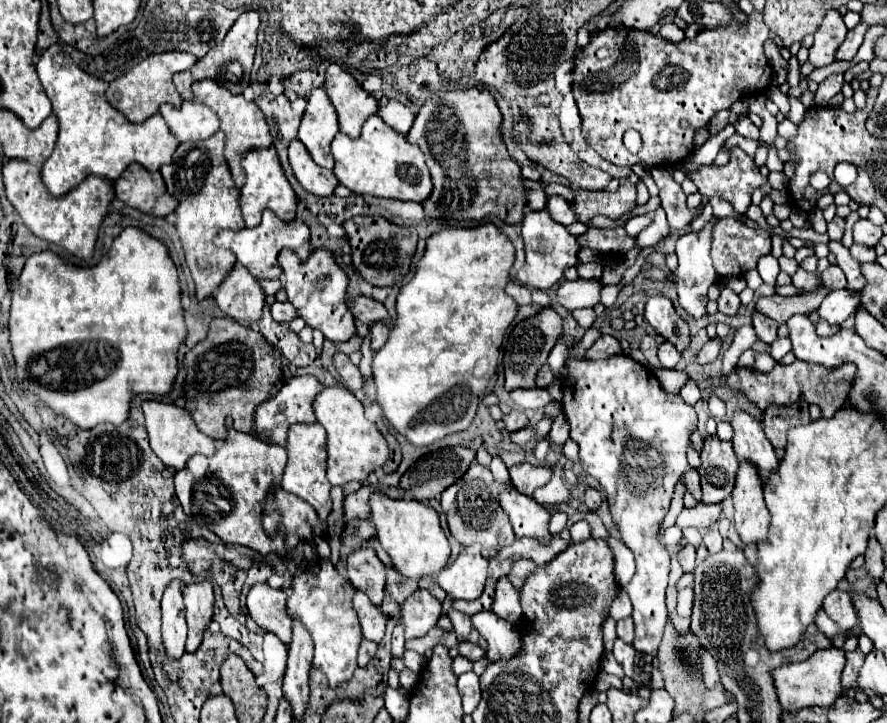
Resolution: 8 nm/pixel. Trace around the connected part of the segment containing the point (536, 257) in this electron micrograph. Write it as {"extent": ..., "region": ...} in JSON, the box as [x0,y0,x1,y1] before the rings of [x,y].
{"extent":[517,209,579,291],"region":[[[545,209],[543,211],[527,211],[521,225],[523,225],[523,241],[525,241],[527,257],[525,257],[525,265],[519,271],[517,279],[529,289],[547,291],[563,279],[565,269],[579,265],[577,237],[573,237],[567,231],[567,227],[563,227],[561,223],[553,223],[549,211],[545,211]]]}

